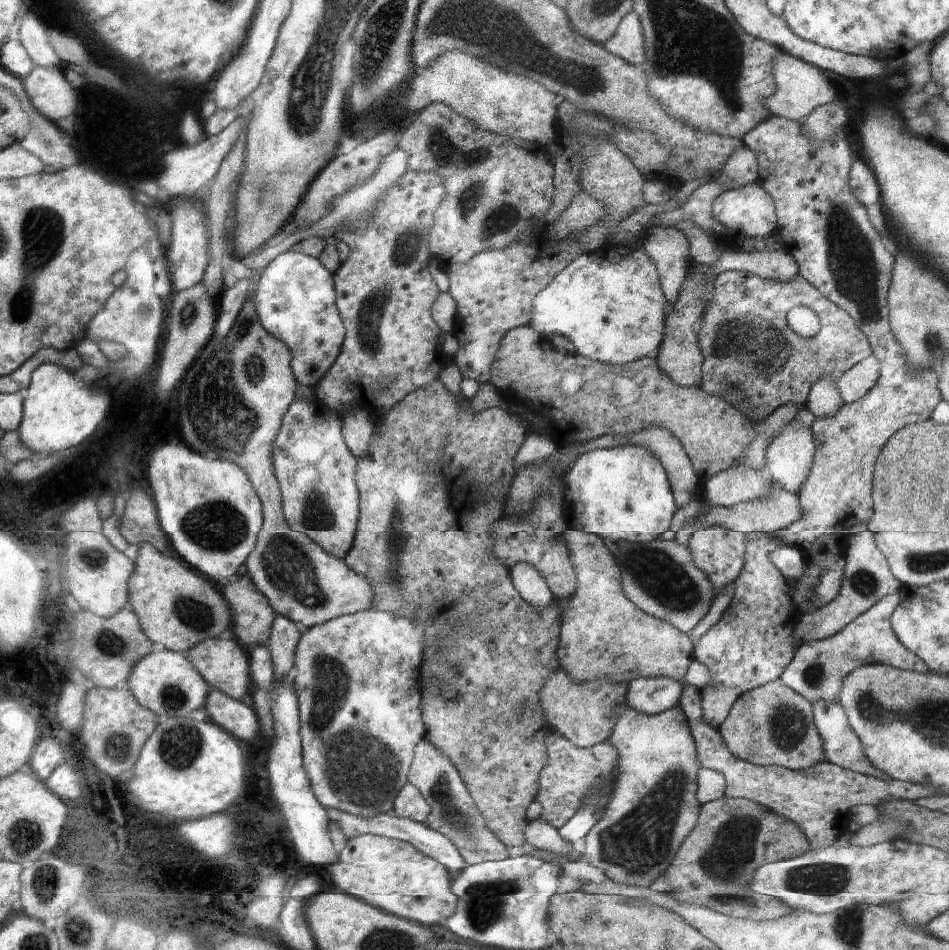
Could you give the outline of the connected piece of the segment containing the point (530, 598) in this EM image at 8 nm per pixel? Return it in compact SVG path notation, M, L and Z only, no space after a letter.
M518 562L512 568L510 575L520 596L528 604L533 604L534 608L544 610L546 606L550 606L550 603L553 602L552 591L548 588L544 576L534 566Z

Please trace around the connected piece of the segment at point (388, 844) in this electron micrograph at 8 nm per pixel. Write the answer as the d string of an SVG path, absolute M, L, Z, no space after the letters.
M369 834L349 838L344 849L339 852L338 862L328 866L328 872L342 892L367 902L370 906L426 926L444 924L456 912L458 898L454 892L450 892L452 880L448 877L449 871L408 842Z

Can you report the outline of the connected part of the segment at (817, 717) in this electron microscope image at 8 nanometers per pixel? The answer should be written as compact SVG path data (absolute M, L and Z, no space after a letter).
M814 702L811 704L813 708L813 720L821 734L822 740L824 741L824 750L826 760L840 768L846 768L846 770L852 770L852 772L858 772L858 774L864 774L864 776L872 776L874 778L888 780L889 776L878 770L864 754L864 748L862 748L862 743L852 726L848 722L845 709L838 703L824 702Z

